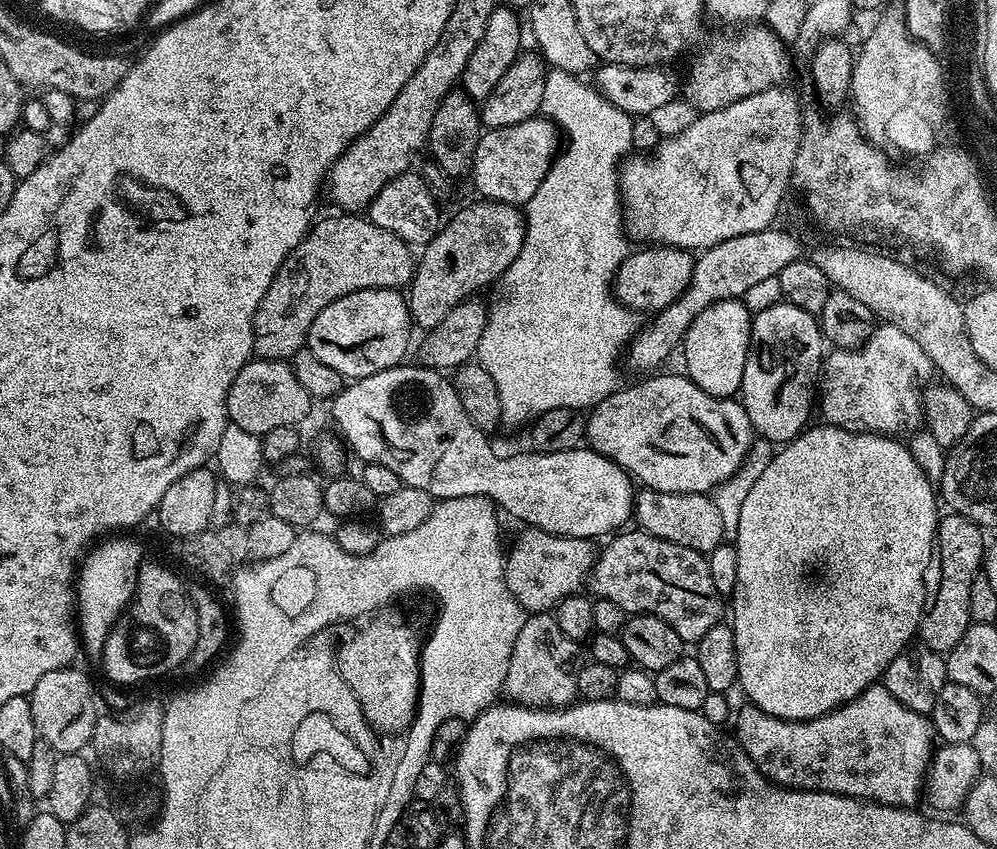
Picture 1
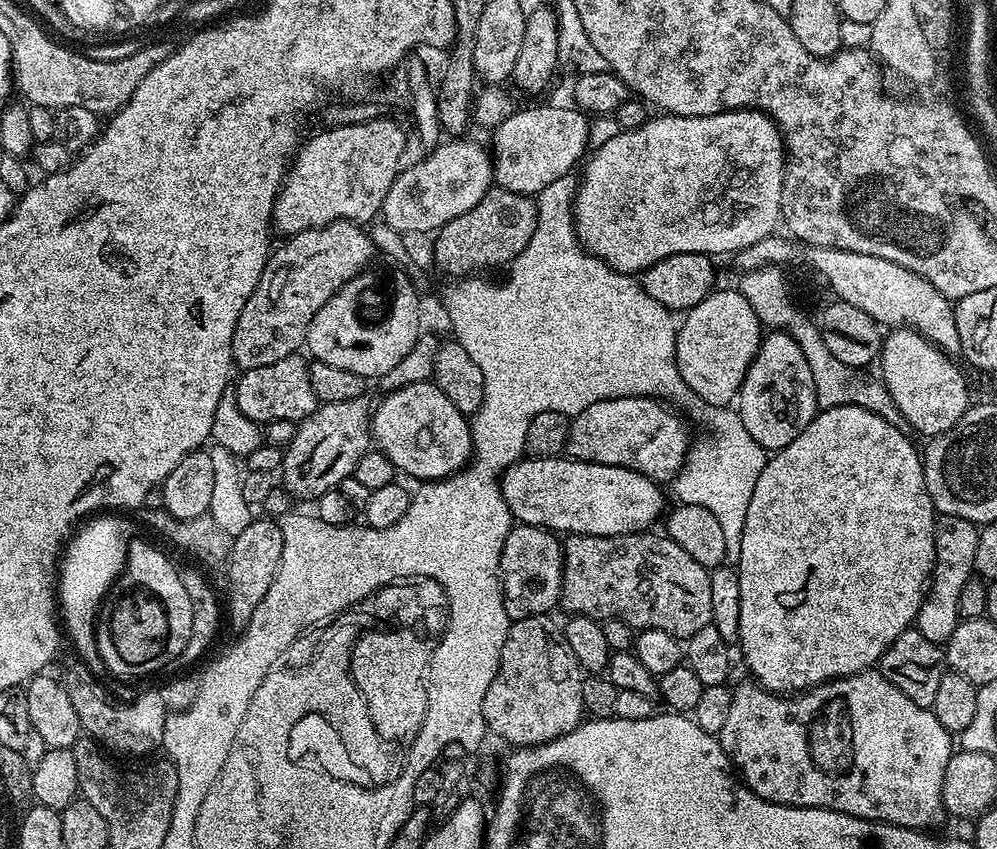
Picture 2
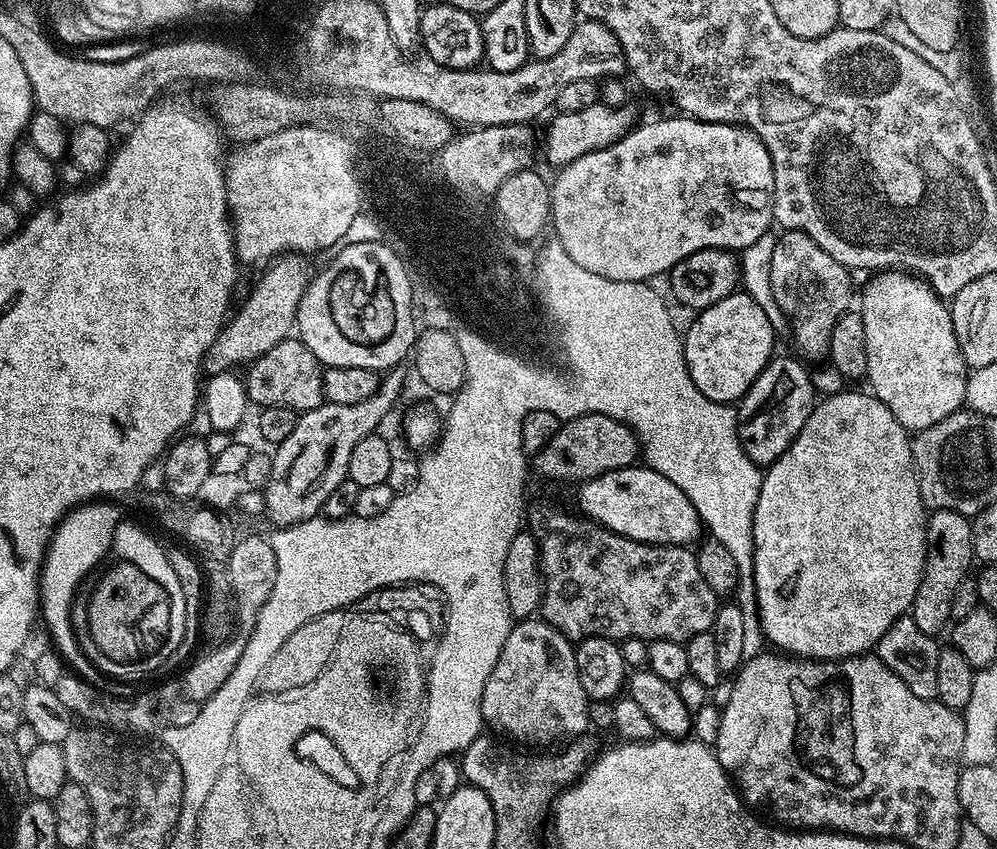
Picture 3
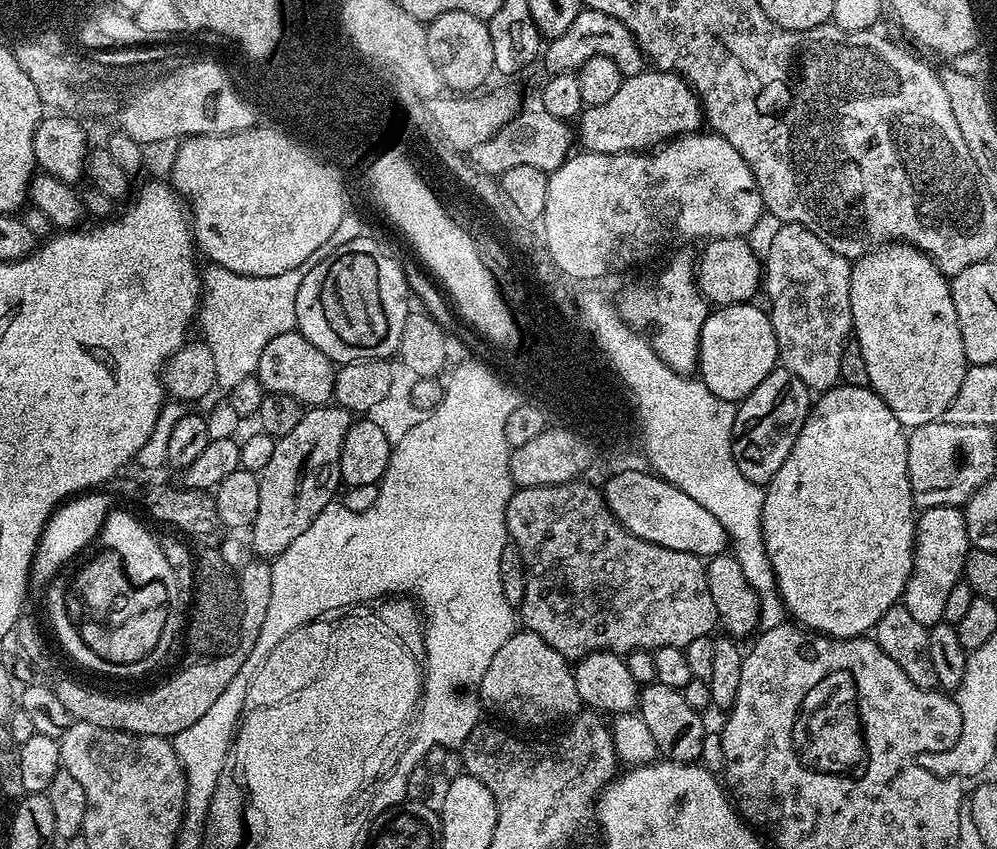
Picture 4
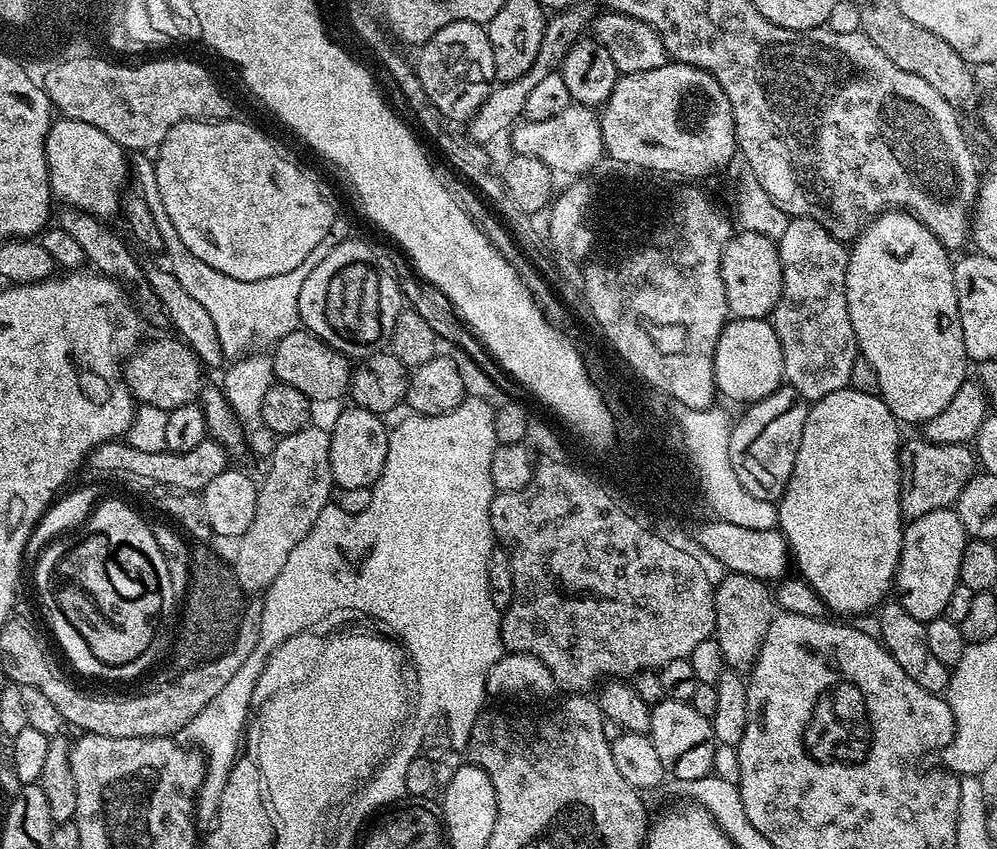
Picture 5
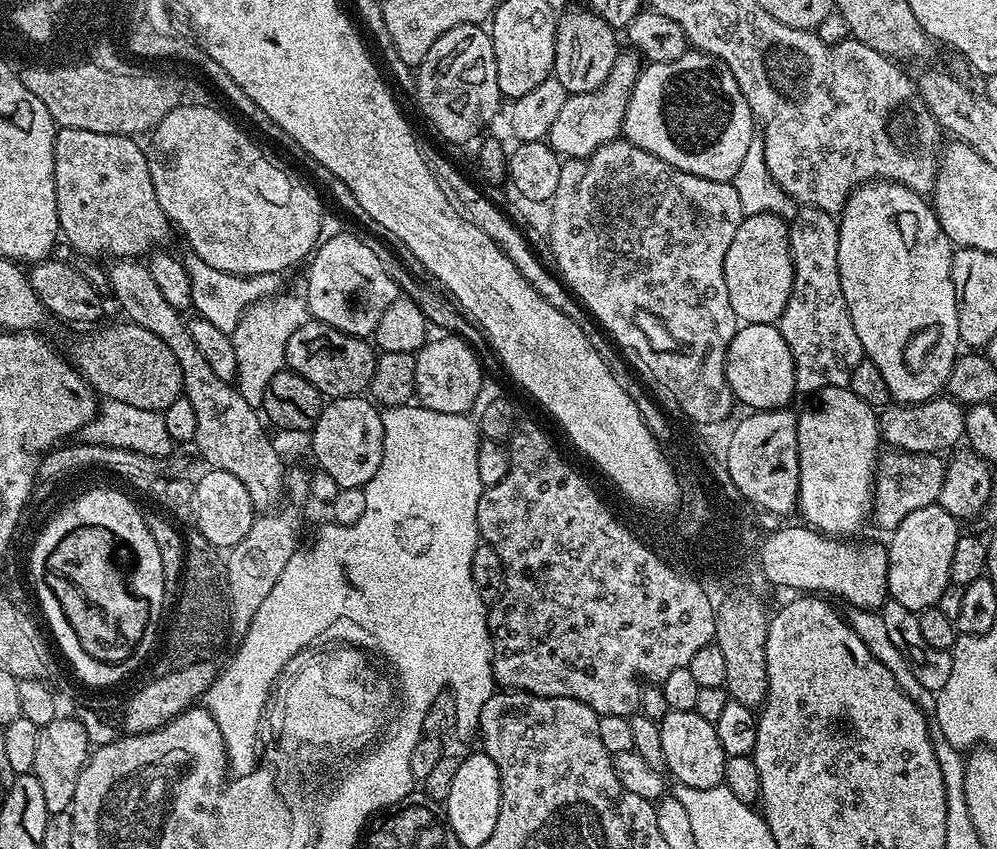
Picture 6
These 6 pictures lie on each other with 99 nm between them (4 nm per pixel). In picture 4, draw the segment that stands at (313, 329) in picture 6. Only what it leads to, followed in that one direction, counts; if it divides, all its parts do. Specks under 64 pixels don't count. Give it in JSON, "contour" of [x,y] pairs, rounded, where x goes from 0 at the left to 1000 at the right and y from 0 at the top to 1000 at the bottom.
{"contour":[[[296,389],[279,393],[267,405],[267,410],[263,412],[259,424],[255,445],[264,455],[266,463],[287,464],[306,478],[325,478],[333,471],[337,435],[338,430],[330,419],[323,417],[323,412],[319,412],[319,408],[315,408],[315,403],[311,403],[301,390]]]}

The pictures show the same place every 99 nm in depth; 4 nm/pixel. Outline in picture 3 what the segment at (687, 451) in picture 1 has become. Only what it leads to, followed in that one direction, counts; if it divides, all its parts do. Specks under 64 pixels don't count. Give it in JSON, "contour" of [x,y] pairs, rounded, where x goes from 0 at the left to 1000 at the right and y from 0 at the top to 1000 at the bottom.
{"contour":[[[589,485],[586,490],[567,494],[560,511],[556,511],[556,516],[552,516],[552,521],[548,521],[548,525],[537,534],[536,542],[539,554],[554,565],[585,568],[595,565],[612,554],[635,550],[643,532],[644,524],[630,501],[608,488]]]}

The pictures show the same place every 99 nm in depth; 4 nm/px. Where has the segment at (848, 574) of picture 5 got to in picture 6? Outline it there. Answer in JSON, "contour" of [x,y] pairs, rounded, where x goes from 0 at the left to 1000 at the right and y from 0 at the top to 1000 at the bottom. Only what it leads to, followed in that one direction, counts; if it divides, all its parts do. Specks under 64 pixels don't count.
{"contour":[[[852,456],[849,457],[825,457],[823,462],[817,463],[814,477],[811,478],[810,482],[805,486],[804,484],[799,489],[798,492],[798,505],[800,506],[800,554],[802,555],[802,591],[800,595],[801,607],[806,607],[805,616],[814,623],[817,623],[820,627],[825,627],[826,630],[832,631],[836,634],[855,634],[859,625],[862,624],[863,621],[866,620],[867,616],[872,616],[873,604],[875,602],[875,571],[879,568],[879,543],[885,532],[885,519],[883,517],[883,497],[881,494],[881,485],[878,479],[870,477],[869,473],[865,472],[865,470],[861,469],[860,464],[854,462]]]}

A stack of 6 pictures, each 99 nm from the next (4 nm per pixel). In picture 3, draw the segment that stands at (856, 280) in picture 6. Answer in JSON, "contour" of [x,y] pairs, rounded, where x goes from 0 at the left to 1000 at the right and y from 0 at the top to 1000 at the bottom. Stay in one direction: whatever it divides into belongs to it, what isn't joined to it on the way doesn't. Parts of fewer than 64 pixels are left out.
{"contour":[[[883,318],[876,325],[879,326],[868,339],[861,362],[868,384],[869,452],[872,452],[874,465],[880,466],[891,479],[906,504],[921,510],[968,479],[967,465],[973,435],[965,422],[957,393],[954,362],[928,330],[910,318]]]}

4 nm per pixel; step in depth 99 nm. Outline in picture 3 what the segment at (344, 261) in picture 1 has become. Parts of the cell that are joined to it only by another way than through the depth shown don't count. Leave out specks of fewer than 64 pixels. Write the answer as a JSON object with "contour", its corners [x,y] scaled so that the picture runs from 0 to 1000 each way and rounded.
{"contour":[[[286,299],[277,303],[276,314],[293,316],[293,325],[297,329],[297,335],[293,330],[285,330],[284,318],[277,316],[274,320],[267,322],[254,337],[253,349],[255,352],[261,353],[261,363],[257,363],[253,367],[257,378],[249,383],[237,382],[233,388],[230,385],[224,392],[223,398],[214,405],[208,419],[205,420],[203,430],[204,437],[209,443],[217,443],[221,438],[236,435],[238,432],[236,429],[248,430],[263,417],[267,417],[267,412],[271,412],[273,408],[279,408],[279,403],[290,399],[294,395],[299,360],[303,356],[305,344],[315,324],[314,317],[309,317],[309,306],[310,303],[305,299]]]}

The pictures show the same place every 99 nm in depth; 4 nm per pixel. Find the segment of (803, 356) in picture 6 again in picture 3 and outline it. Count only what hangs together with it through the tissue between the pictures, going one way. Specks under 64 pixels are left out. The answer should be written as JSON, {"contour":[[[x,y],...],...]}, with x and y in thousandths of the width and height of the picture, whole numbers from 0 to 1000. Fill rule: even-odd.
{"contour":[[[787,272],[776,291],[773,305],[773,333],[777,355],[786,366],[789,385],[798,405],[810,419],[829,420],[834,391],[855,353],[855,330],[852,317],[846,316],[816,280],[803,273]],[[786,277],[786,278],[785,278]]]}

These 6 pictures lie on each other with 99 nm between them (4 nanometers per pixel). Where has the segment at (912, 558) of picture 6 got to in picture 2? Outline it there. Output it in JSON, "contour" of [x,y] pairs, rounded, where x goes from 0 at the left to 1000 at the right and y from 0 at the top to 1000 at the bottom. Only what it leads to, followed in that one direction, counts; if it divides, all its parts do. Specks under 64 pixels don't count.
{"contour":[[[943,608],[937,624],[937,648],[939,665],[935,668],[935,682],[927,708],[921,718],[917,731],[918,743],[925,747],[933,756],[950,760],[953,747],[957,747],[960,735],[965,727],[961,718],[961,704],[965,700],[965,690],[977,677],[977,653],[981,648],[981,629],[983,622],[974,617],[969,610],[960,608]]]}

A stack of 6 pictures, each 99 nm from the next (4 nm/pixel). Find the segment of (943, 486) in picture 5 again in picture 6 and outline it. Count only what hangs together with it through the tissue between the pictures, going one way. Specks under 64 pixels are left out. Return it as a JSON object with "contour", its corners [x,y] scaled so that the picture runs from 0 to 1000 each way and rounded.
{"contour":[[[891,530],[879,543],[879,568],[875,571],[874,611],[879,612],[888,628],[894,629],[909,610],[909,605],[917,601],[925,601],[925,596],[940,592],[947,567],[949,542],[946,536],[937,532],[904,532]]]}

